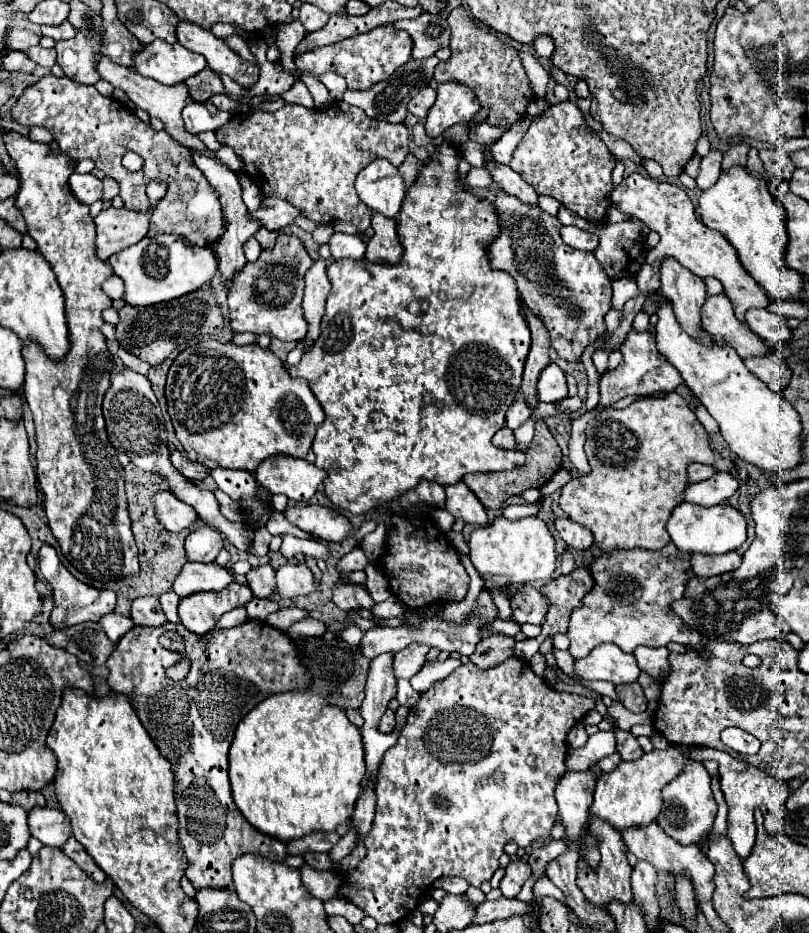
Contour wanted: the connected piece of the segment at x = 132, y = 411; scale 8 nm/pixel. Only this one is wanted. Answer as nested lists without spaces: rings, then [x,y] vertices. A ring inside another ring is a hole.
[[[114,366],[114,370],[112,370],[112,386],[106,392],[106,396],[104,396],[104,418],[106,418],[108,438],[110,438],[112,446],[116,448],[116,452],[126,454],[140,470],[160,476],[170,486],[170,492],[178,500],[184,500],[186,504],[190,504],[208,526],[212,526],[218,532],[222,532],[224,538],[228,538],[238,550],[246,550],[248,548],[248,544],[254,538],[254,530],[250,526],[242,524],[242,522],[226,520],[222,516],[222,512],[220,512],[220,504],[218,504],[216,496],[210,490],[204,490],[196,482],[192,482],[186,476],[182,476],[172,466],[170,452],[168,452],[168,436],[166,436],[164,416],[162,416],[158,398],[154,396],[146,376],[136,374],[132,370],[128,370],[128,368]]]

